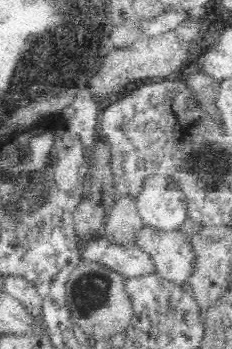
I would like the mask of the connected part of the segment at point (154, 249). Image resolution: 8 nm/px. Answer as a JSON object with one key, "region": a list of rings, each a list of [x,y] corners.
{"region":[[[147,226],[134,242],[157,262],[156,278],[175,284],[180,290],[187,289],[196,259],[189,230],[159,231]]]}

